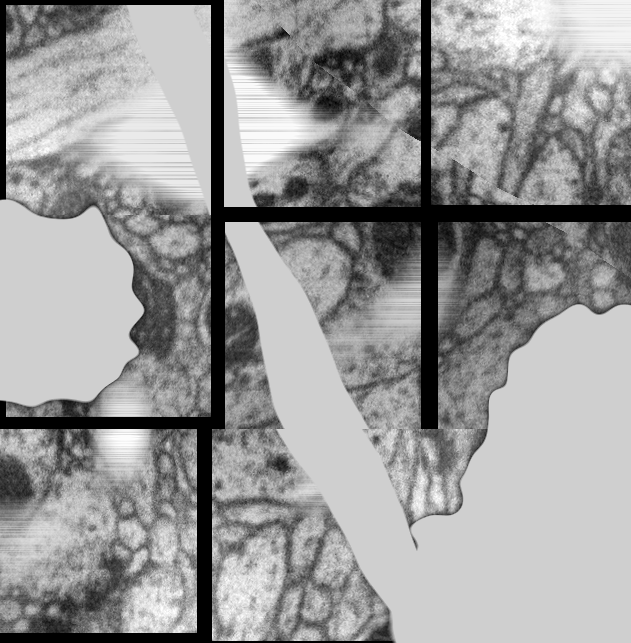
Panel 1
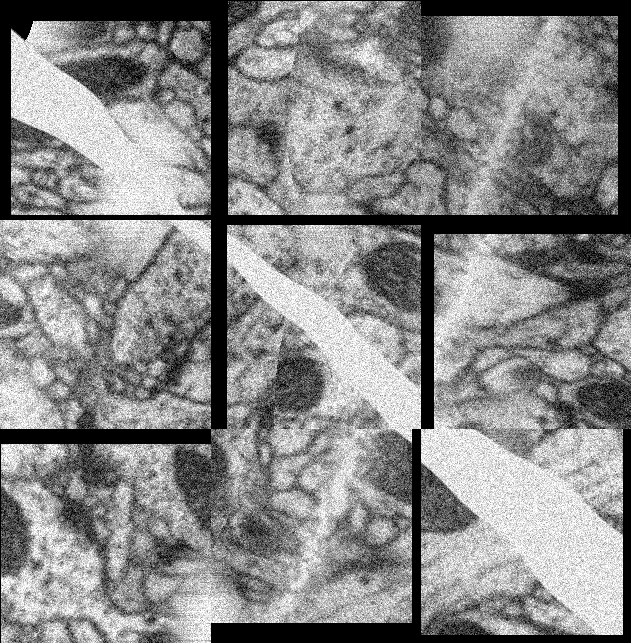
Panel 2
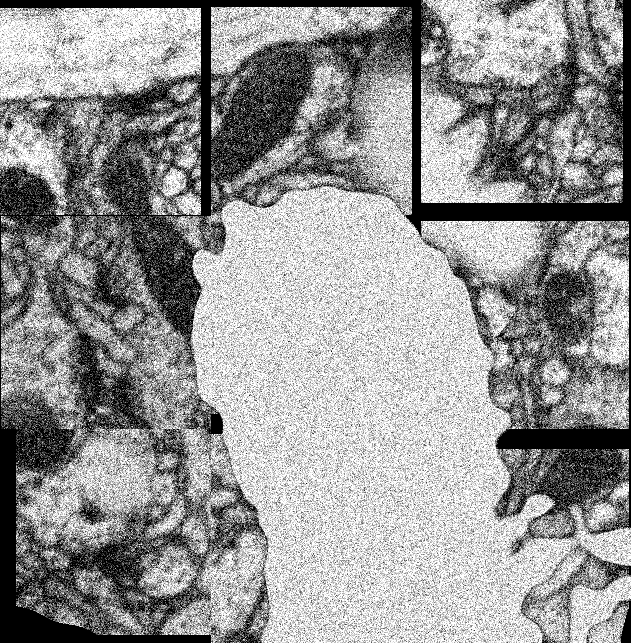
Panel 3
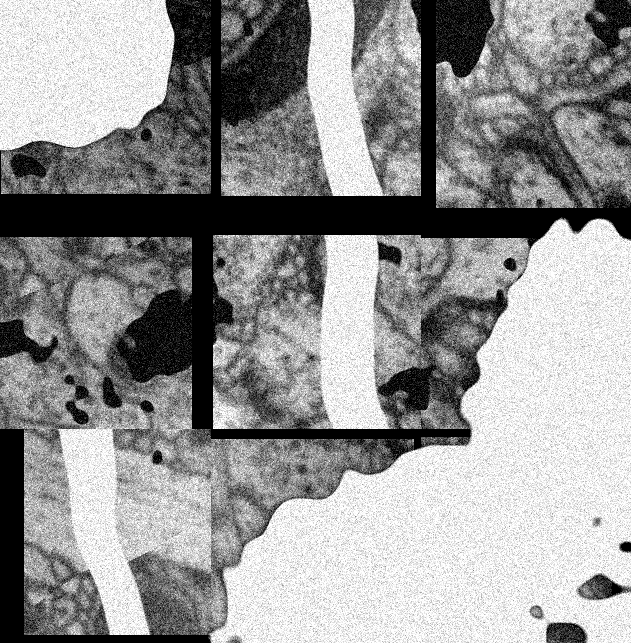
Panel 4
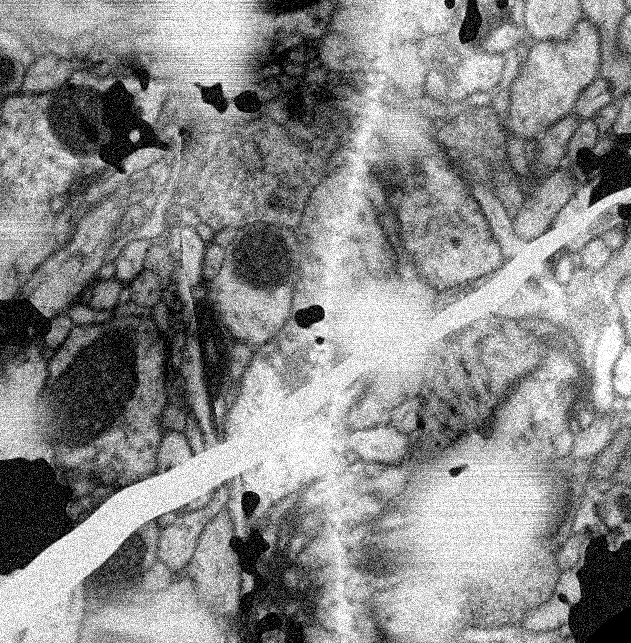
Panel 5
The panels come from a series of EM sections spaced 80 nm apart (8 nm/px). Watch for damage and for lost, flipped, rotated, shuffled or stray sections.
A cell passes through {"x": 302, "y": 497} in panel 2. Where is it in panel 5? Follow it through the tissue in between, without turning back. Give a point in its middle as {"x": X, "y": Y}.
{"x": 129, "y": 262}

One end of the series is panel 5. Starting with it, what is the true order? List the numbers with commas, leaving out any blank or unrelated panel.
5, 2, 3, 1, 4

